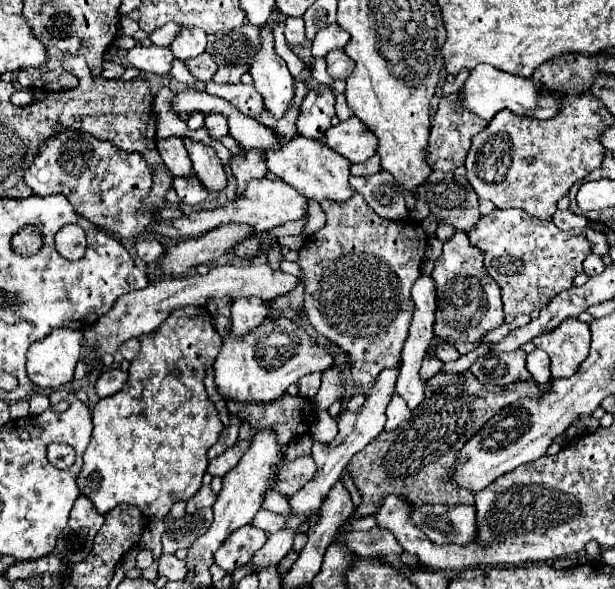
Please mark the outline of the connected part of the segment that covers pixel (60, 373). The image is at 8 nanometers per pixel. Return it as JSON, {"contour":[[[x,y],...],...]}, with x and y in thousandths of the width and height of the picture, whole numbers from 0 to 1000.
{"contour":[[[89,559],[44,596],[44,640],[63,660],[93,660],[119,647],[122,613],[128,613],[128,562]]]}

